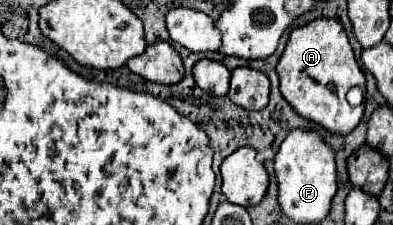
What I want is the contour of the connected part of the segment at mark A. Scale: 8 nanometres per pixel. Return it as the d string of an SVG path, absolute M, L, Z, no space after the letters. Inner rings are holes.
M319 17L303 27L293 29L279 59L277 73L283 97L301 117L315 121L339 135L347 135L359 125L363 117L363 105L349 105L345 95L355 85L365 87L365 75L359 69L347 33L337 19Z

